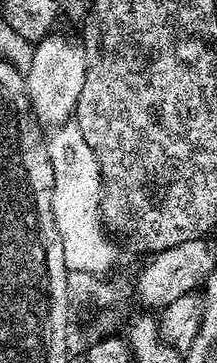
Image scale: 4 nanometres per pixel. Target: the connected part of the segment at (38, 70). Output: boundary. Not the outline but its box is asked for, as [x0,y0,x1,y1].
[25,32,86,124]

